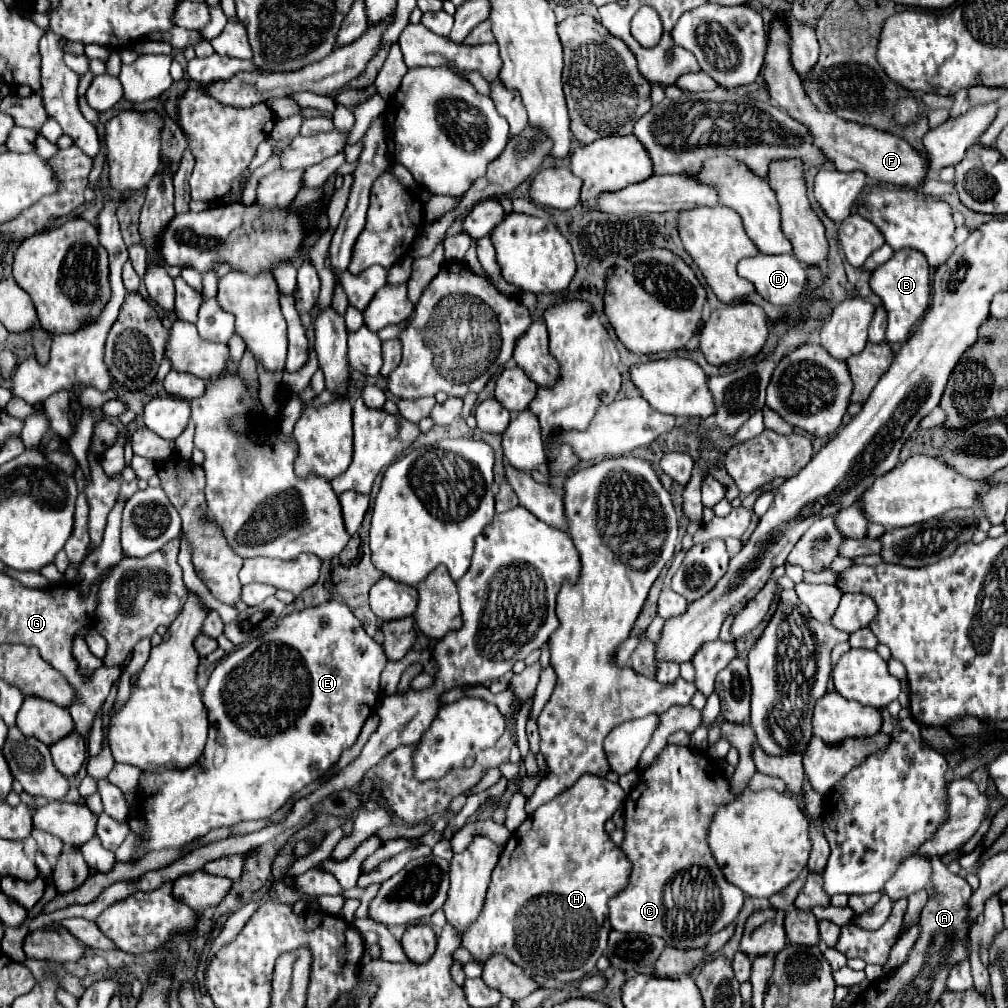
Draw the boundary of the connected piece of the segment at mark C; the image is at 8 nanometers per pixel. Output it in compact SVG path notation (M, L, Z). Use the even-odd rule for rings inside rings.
M666 746L666 750L662 750L662 754L656 758L656 762L646 768L638 780L638 784L630 790L626 802L624 802L624 818L626 818L626 824L624 824L624 830L626 830L626 840L624 844L620 846L626 856L630 858L632 862L632 874L630 874L630 884L626 888L626 892L622 892L622 896L616 896L614 900L610 900L610 924L614 930L618 932L642 932L642 934L656 934L656 936L662 936L670 946L674 948L684 948L684 950L690 950L690 948L704 948L710 940L712 934L716 934L718 930L722 930L726 924L734 922L738 912L742 910L742 904L744 904L744 894L740 892L740 888L736 888L734 884L730 884L718 862L714 860L712 852L710 852L710 846L708 846L708 824L714 816L714 812L718 812L722 806L730 804L736 800L736 794L730 790L730 782L724 778L722 770L716 766L716 762L712 758L708 758L704 752L694 752L686 746Z

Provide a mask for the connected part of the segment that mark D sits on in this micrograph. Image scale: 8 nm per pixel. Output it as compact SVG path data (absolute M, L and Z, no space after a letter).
M756 254L738 262L738 276L750 280L756 292L772 304L792 304L804 290L804 264L792 254Z

